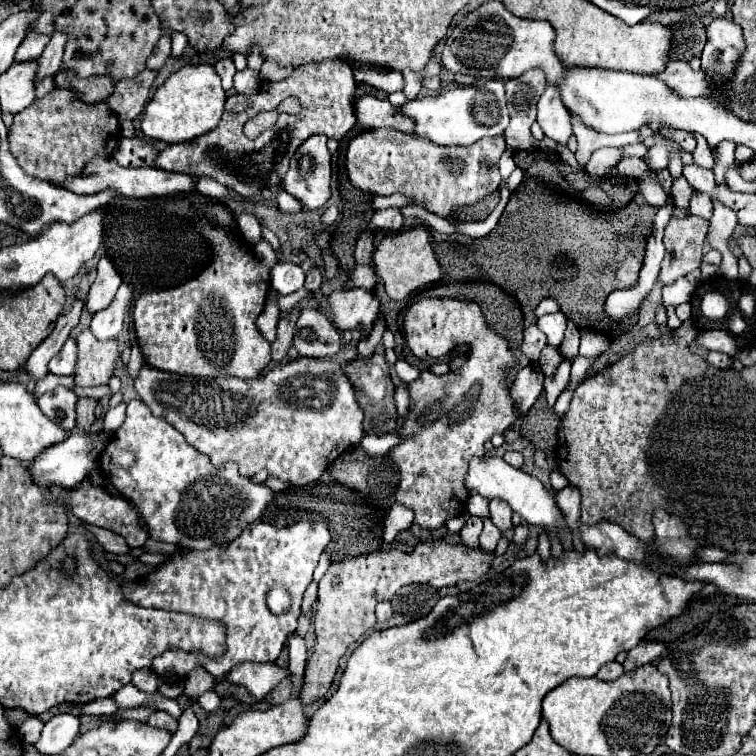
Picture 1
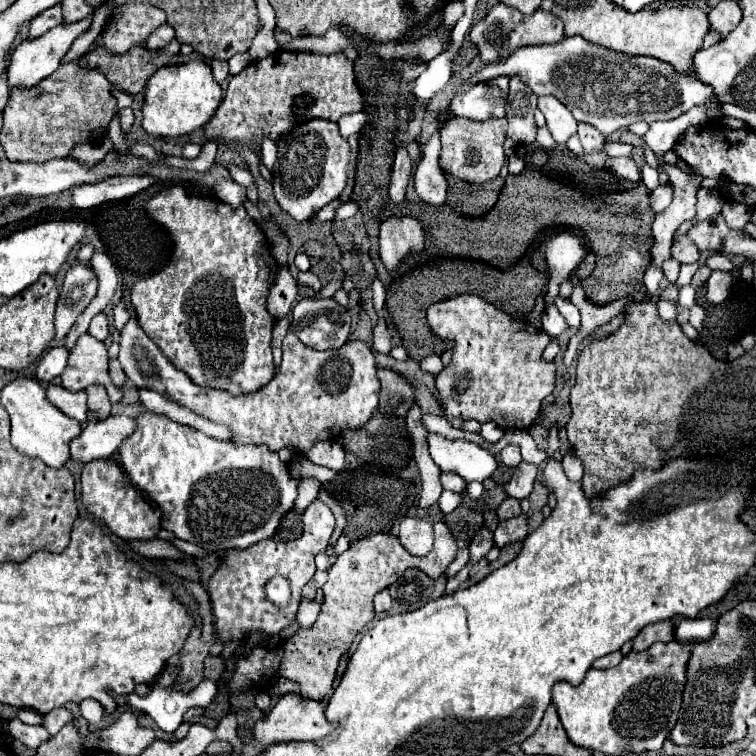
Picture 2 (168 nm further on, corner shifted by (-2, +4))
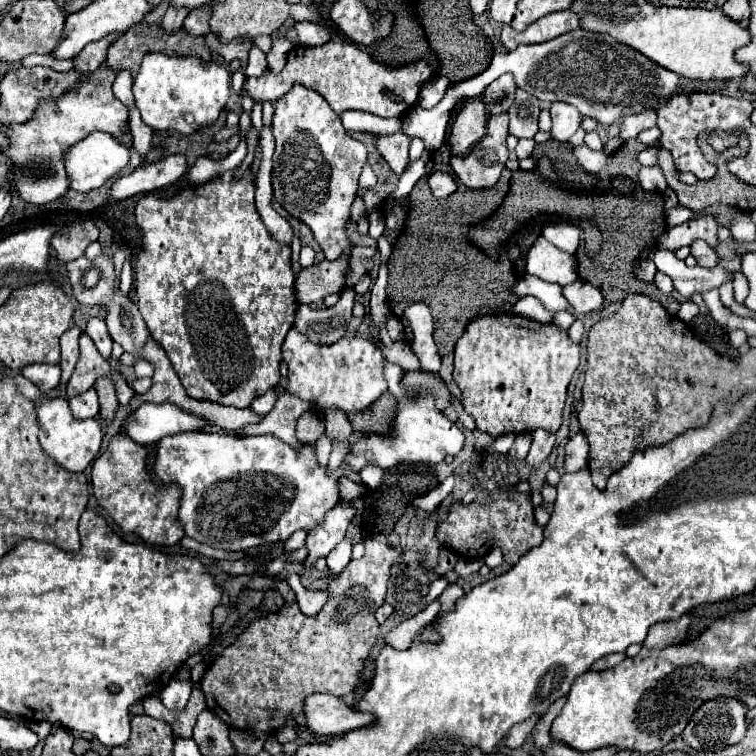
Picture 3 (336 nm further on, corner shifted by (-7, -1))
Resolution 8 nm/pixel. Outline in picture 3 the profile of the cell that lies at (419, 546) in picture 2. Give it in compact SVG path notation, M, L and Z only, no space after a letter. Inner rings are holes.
M501 487L487 503L463 505L461 501L455 501L447 519L437 529L437 539L467 559L483 559L491 547L499 547L503 551L503 561L515 565L529 549L541 545L543 527L539 527L533 517L531 493Z

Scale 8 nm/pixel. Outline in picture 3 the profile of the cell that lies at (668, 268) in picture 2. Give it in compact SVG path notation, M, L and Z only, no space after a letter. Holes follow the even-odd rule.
M657 249L655 257L653 257L657 269L665 275L671 277L675 289L683 295L683 297L693 297L693 295L701 295L707 289L717 289L721 287L725 281L733 279L733 271L725 269L725 267L715 267L715 269L705 269L705 267L687 267L685 261L677 259L673 251L667 249Z

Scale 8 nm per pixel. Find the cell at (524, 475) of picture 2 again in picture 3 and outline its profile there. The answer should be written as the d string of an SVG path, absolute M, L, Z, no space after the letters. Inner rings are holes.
M537 429L531 435L533 435L533 443L531 443L531 449L529 449L529 455L527 455L525 461L531 467L537 467L537 465L541 465L541 461L545 461L551 455L557 435L549 433L545 429Z

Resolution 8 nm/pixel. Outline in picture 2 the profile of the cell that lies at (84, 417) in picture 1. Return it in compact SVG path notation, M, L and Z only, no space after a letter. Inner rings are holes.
M88 386L86 394L88 394L88 412L98 420L108 418L110 416L110 402L108 402L104 386Z

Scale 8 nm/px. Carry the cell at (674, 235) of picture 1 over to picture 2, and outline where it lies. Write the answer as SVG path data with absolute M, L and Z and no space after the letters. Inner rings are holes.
M684 234L678 240L674 240L674 244L672 244L672 258L678 260L680 264L692 264L692 262L696 262L700 258L700 250Z

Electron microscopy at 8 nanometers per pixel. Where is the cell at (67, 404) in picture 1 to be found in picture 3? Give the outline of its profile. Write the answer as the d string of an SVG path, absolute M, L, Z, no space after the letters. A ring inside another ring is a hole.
M89 389L73 399L69 399L69 407L73 411L73 415L77 419L91 419L97 417L99 413L99 399L97 399L97 391Z

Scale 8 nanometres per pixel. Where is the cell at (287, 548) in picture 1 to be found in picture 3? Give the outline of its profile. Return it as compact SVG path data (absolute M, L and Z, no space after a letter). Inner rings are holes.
M341 501L337 507L333 507L333 509L325 515L325 521L323 521L315 531L311 531L311 533L307 535L309 557L305 559L305 567L303 567L303 571L313 569L313 561L315 561L317 557L327 557L327 555L329 555L329 551L331 551L331 549L345 537L347 527L349 527L349 523L351 523L351 519L353 519L355 513L357 513L357 509L351 505L351 501Z

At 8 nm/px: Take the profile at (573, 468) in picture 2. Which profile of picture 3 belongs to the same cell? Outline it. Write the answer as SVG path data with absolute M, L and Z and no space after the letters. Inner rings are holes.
M579 431L575 433L573 437L569 437L567 445L565 445L565 465L563 465L563 471L565 473L575 473L579 469L585 469L587 467L587 461L589 461L589 445L587 445L587 439L585 435Z

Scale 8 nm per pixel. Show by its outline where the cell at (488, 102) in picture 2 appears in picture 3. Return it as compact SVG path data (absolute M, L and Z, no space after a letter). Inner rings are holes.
M505 73L501 75L497 81L493 81L485 93L483 93L483 101L489 105L489 111L491 115L497 115L497 113L505 113L513 101L515 101L515 77L511 73Z

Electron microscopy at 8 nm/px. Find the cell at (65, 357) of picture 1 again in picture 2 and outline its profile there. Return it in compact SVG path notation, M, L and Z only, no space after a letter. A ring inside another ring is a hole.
M54 346L50 348L44 358L40 360L38 368L36 368L36 378L42 382L50 382L54 378L58 378L64 368L66 368L66 360L68 360L68 350L64 346Z

